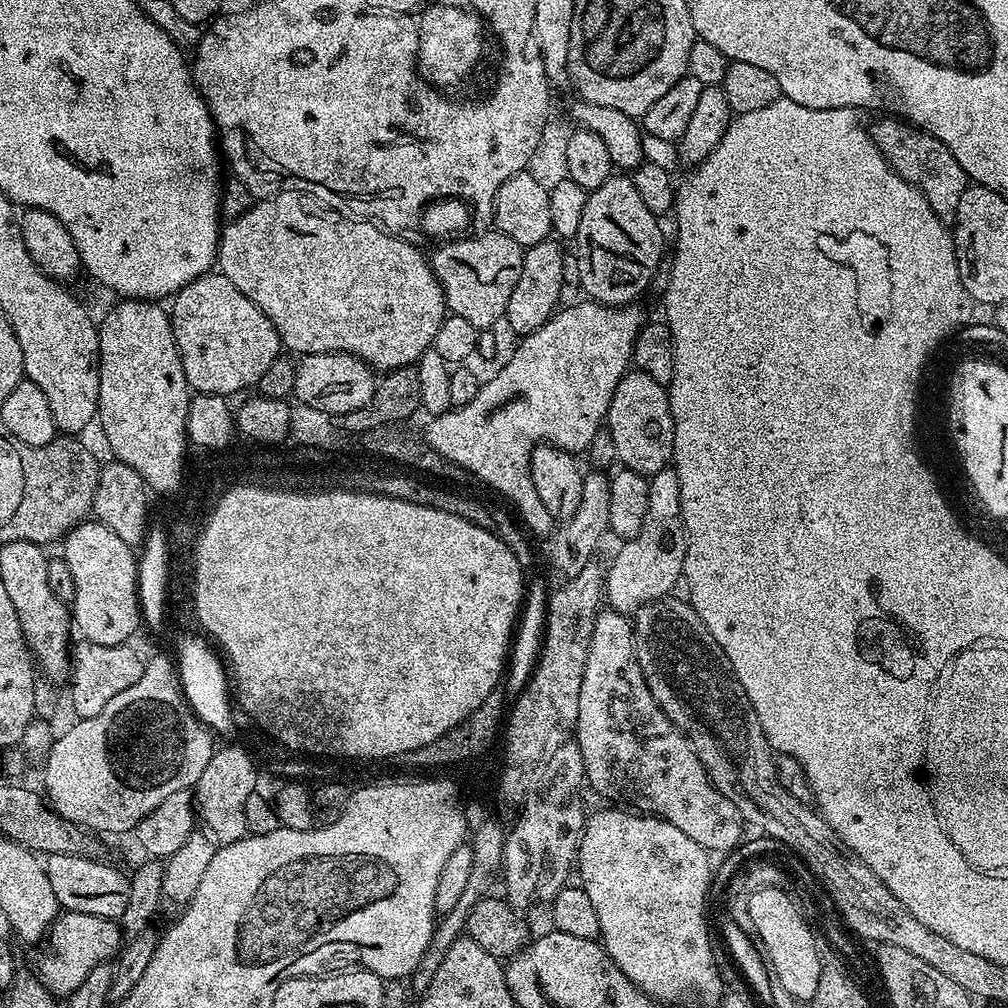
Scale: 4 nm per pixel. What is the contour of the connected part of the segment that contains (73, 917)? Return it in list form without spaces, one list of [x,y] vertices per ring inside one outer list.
[[[67,910],[56,917],[46,938],[46,952],[41,954],[34,968],[40,980],[57,998],[67,998],[75,988],[82,986],[82,978],[86,978],[94,966],[109,963],[122,947],[122,929],[117,921]]]

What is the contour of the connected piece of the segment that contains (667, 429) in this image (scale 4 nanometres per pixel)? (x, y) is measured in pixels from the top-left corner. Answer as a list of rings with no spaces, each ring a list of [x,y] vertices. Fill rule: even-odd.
[[[639,370],[626,372],[608,407],[606,430],[611,434],[617,461],[623,467],[647,476],[667,467],[673,452],[673,416],[665,385]]]

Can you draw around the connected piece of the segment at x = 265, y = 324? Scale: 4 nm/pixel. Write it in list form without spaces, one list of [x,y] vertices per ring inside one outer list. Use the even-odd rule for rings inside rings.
[[[213,270],[207,272],[205,276],[200,276],[194,282],[182,286],[182,290],[171,297],[170,304],[172,304],[172,308],[170,307],[172,333],[176,339],[178,354],[182,358],[182,370],[186,374],[186,382],[193,393],[232,398],[235,392],[240,392],[243,388],[250,387],[251,389],[253,386],[256,386],[262,374],[269,369],[270,364],[281,355],[282,345],[280,343],[280,335],[274,330],[270,318],[266,318],[266,314],[262,314],[262,310],[258,310],[258,306],[254,306],[254,302],[250,302],[250,298],[246,298],[246,294],[242,294],[242,290],[238,290],[238,286],[234,286],[234,282],[230,282],[230,278],[221,276],[219,271]]]

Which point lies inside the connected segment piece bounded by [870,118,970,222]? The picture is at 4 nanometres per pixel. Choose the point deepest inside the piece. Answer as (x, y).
(918, 157)

